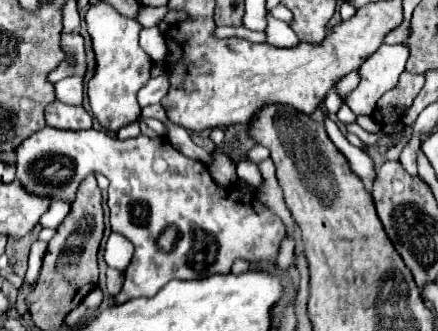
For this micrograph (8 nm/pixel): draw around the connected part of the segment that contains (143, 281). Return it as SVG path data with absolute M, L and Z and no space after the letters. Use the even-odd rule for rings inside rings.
M42 128L26 138L18 146L16 158L16 178L24 184L24 188L38 196L52 196L60 200L74 200L74 192L78 184L92 172L104 174L110 182L108 186L108 207L110 209L110 225L114 232L126 236L134 244L134 256L124 272L124 288L116 296L116 304L128 302L130 298L138 296L154 296L164 284L172 278L178 280L198 280L212 274L226 274L236 258L252 260L276 260L280 242L286 234L282 220L258 200L258 196L242 186L218 186L208 172L206 164L200 164L184 154L180 154L166 138L148 138L138 136L130 140L110 138L102 130L56 130L56 128ZM176 226L178 234L172 242L170 250L162 250L158 244L160 236L170 228Z

